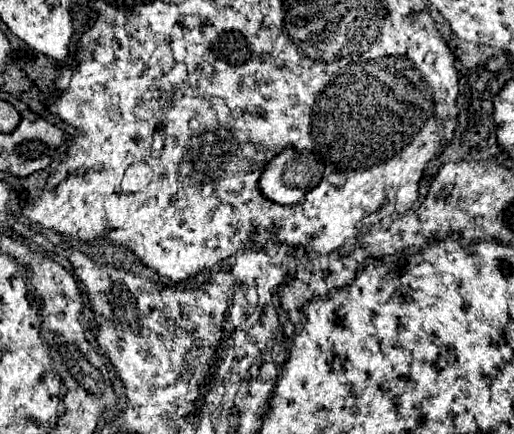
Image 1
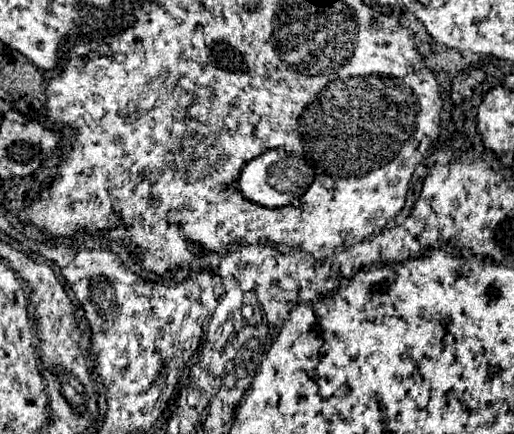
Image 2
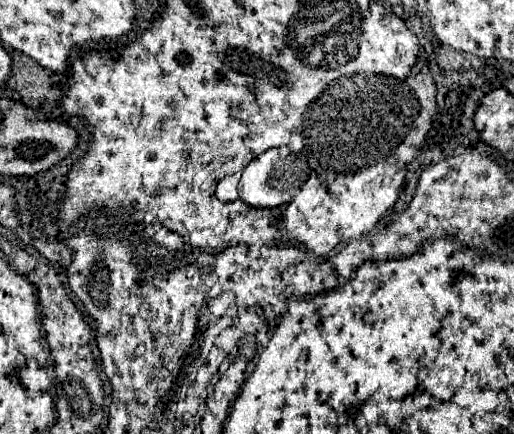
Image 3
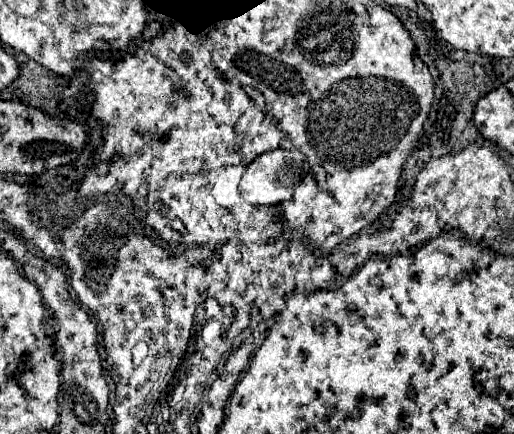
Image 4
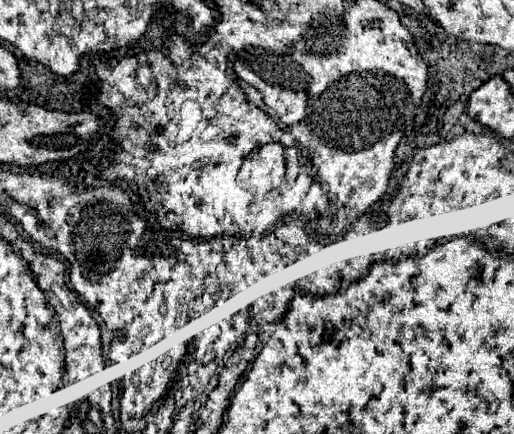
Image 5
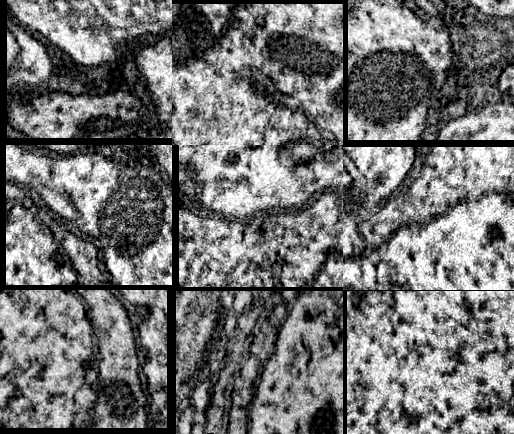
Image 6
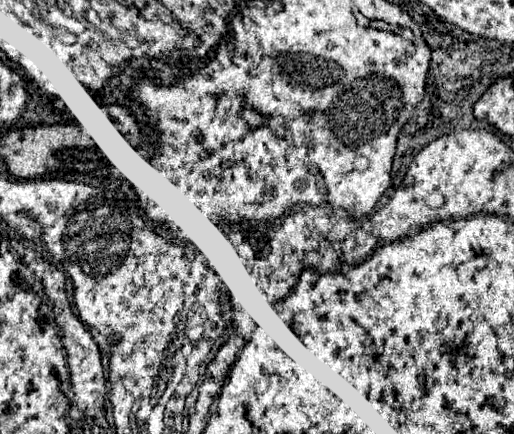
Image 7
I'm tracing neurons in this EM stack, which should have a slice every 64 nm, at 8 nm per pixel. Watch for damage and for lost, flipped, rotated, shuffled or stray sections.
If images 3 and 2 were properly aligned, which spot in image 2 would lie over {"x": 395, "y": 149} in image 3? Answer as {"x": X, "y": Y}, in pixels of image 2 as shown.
{"x": 399, "y": 150}

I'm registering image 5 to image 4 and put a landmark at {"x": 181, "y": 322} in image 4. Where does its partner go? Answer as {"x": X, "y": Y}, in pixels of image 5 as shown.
{"x": 179, "y": 318}

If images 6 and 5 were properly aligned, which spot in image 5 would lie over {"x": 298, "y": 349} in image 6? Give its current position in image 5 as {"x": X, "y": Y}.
{"x": 267, "y": 379}

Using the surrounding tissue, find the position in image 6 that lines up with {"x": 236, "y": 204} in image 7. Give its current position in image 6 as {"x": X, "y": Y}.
{"x": 260, "y": 185}

